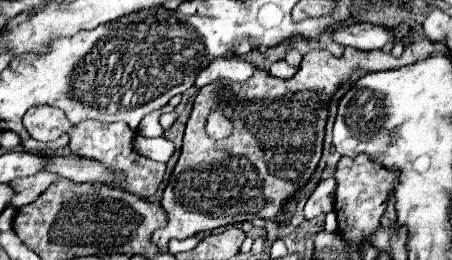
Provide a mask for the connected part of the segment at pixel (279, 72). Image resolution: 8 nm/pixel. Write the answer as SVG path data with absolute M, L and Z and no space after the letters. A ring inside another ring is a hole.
M278 60L270 66L270 74L276 78L292 78L298 72L296 66L290 66L286 60Z

